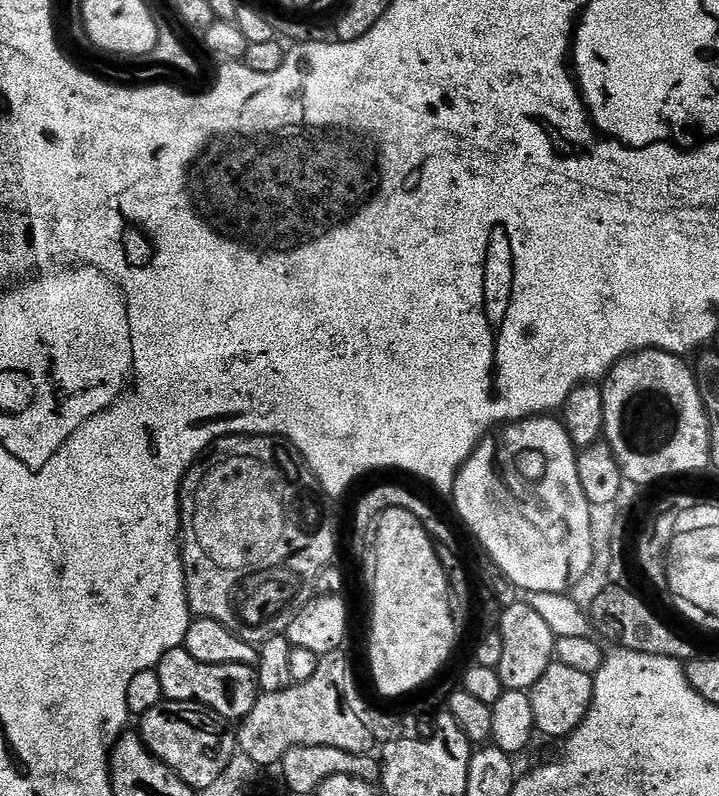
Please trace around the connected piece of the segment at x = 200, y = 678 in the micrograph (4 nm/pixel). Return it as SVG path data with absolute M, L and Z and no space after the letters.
M182 646L166 653L154 670L167 699L195 702L229 722L239 722L248 716L262 695L253 665L198 662L198 658L190 658Z

